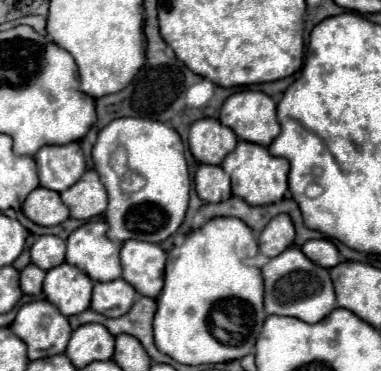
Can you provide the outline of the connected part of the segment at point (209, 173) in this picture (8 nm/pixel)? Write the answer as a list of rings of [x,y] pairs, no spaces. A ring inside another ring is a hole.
[[[200,164],[194,176],[196,192],[204,202],[222,202],[232,196],[230,192],[230,176],[222,170],[222,166]]]

